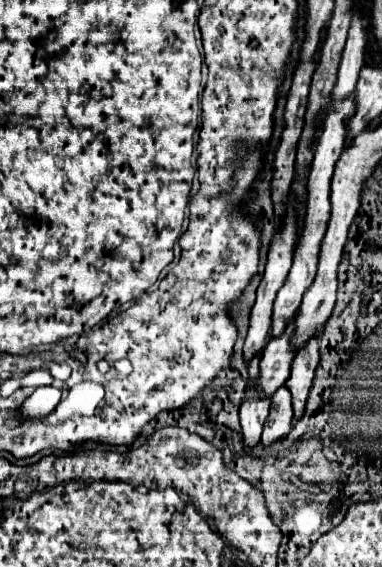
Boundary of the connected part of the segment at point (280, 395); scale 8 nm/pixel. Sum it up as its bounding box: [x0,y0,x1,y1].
[262,386,294,446]

